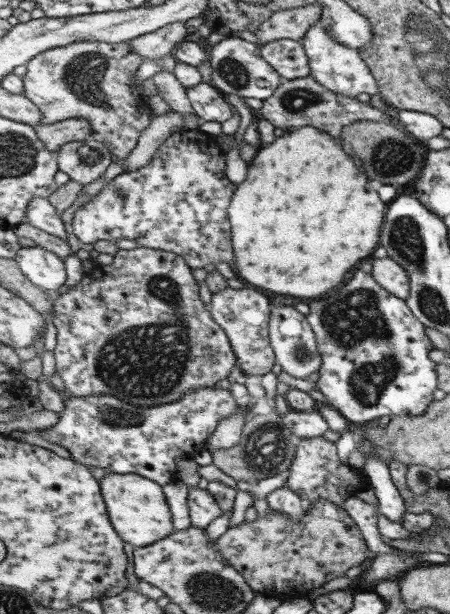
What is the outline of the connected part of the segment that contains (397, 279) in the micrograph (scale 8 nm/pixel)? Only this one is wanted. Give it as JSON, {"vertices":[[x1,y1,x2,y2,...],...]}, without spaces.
{"vertices":[[372,257,370,274,372,279,394,297,405,300,408,297,409,283,407,273,395,262,388,258]]}

